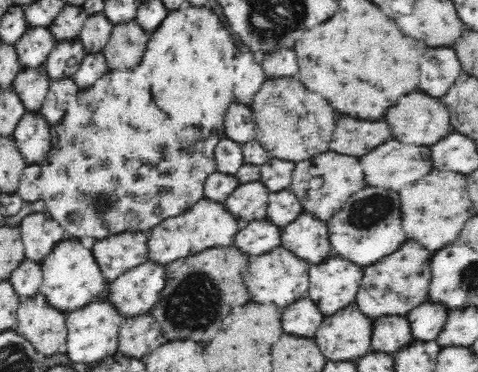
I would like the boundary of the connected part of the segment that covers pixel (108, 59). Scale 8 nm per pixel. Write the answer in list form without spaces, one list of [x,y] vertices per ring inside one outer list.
[[[136,21],[114,25],[113,32],[102,54],[109,71],[132,70],[136,68],[150,41]]]

